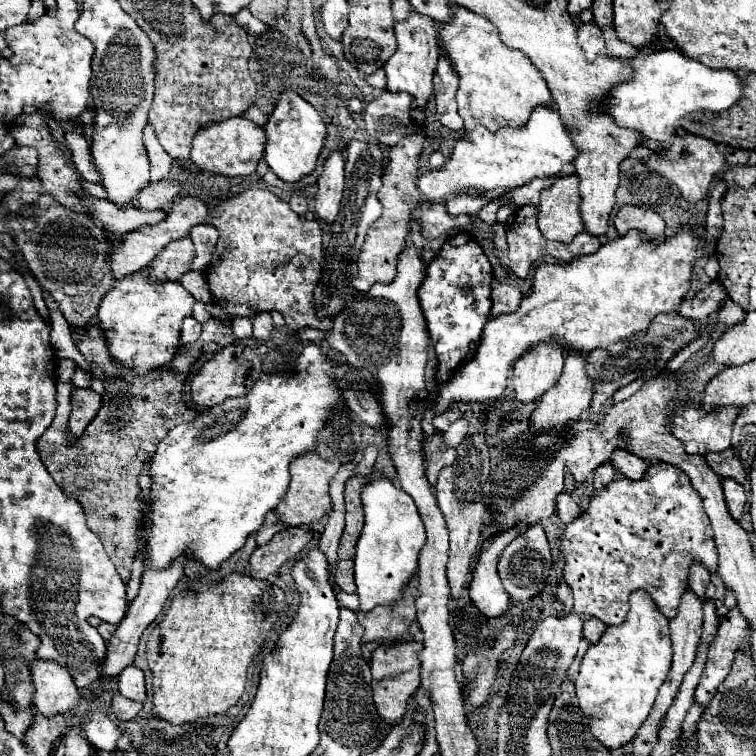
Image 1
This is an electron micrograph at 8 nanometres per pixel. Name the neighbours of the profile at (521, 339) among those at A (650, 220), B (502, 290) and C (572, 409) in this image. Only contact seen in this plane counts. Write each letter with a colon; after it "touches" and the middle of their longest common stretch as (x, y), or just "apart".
A: touches (641, 237)
B: touches (511, 311)
C: touches (574, 350)

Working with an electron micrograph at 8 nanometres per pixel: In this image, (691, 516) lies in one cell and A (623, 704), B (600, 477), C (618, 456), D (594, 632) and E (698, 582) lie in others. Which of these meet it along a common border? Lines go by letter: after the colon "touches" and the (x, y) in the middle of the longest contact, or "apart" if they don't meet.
A: touches (628, 606)
B: touches (603, 487)
C: touches (638, 478)
D: touches (599, 618)
E: touches (702, 565)

